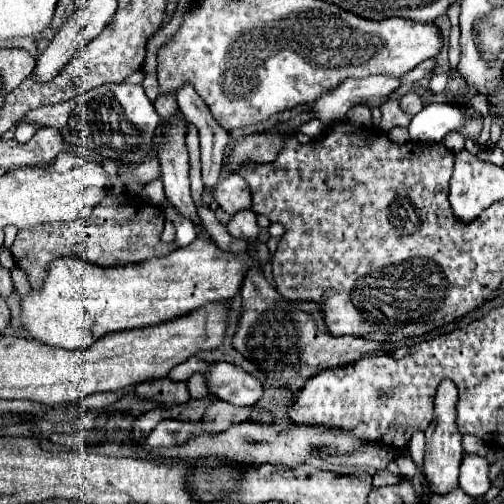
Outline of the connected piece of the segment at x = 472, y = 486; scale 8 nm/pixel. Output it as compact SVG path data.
M466 455L460 465L460 489L472 499L482 499L490 489L490 463L478 455Z

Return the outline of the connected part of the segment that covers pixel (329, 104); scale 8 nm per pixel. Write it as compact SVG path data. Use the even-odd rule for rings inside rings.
M372 75L364 79L344 79L340 87L324 93L318 101L310 105L310 109L318 115L318 119L326 125L334 121L342 121L346 111L354 105L376 101L382 97L390 97L400 89L400 79L390 75Z

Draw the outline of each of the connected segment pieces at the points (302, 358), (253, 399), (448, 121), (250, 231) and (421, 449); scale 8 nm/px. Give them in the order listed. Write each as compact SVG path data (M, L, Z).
M258 267L246 273L242 285L242 311L232 343L234 349L252 361L262 373L282 381L288 387L286 399L292 399L310 377L324 369L344 367L346 363L358 361L376 351L392 351L386 349L384 343L372 343L358 337L332 337L326 331L322 311L316 303L284 299L274 287L268 285Z
M214 363L206 373L210 389L218 395L218 399L238 405L250 407L264 399L264 385L242 367L230 363Z
M430 103L418 115L414 115L412 123L408 125L408 131L410 131L410 139L416 143L438 143L438 141L442 141L442 137L446 133L464 125L466 121L470 121L470 119L464 115L464 111L460 107L452 107L450 103Z
M240 211L238 215L234 215L230 219L226 229L228 229L228 233L232 237L238 237L238 239L244 239L244 241L256 239L258 233L260 233L260 227L256 223L256 213L254 211Z
M414 433L412 437L412 443L408 445L408 451L414 459L414 463L417 467L422 467L425 456L425 436L424 433Z

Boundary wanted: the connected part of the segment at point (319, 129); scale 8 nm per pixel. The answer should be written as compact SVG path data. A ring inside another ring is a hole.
M312 119L308 123L302 123L300 131L306 133L306 135L310 135L310 137L318 137L318 135L322 135L326 131L326 125L322 125L318 119Z

